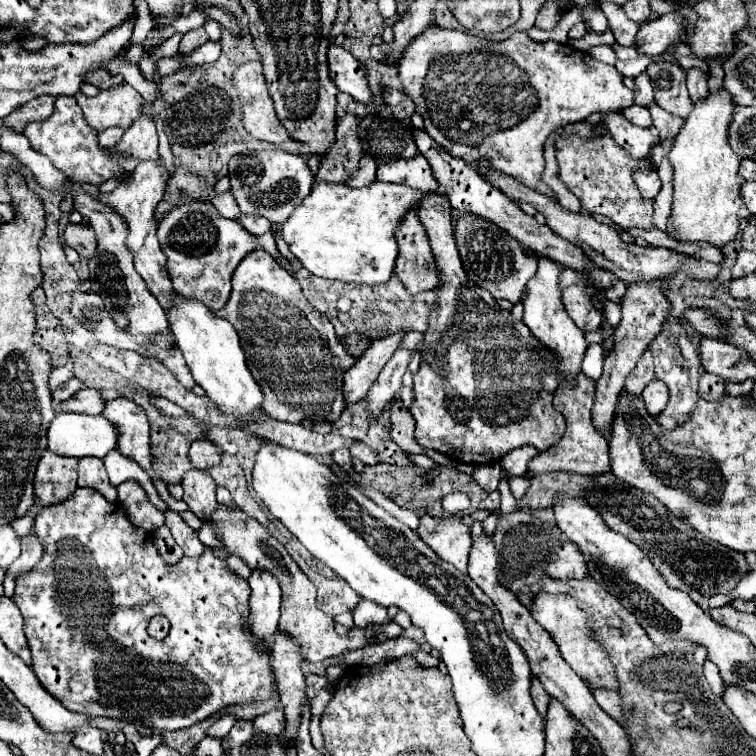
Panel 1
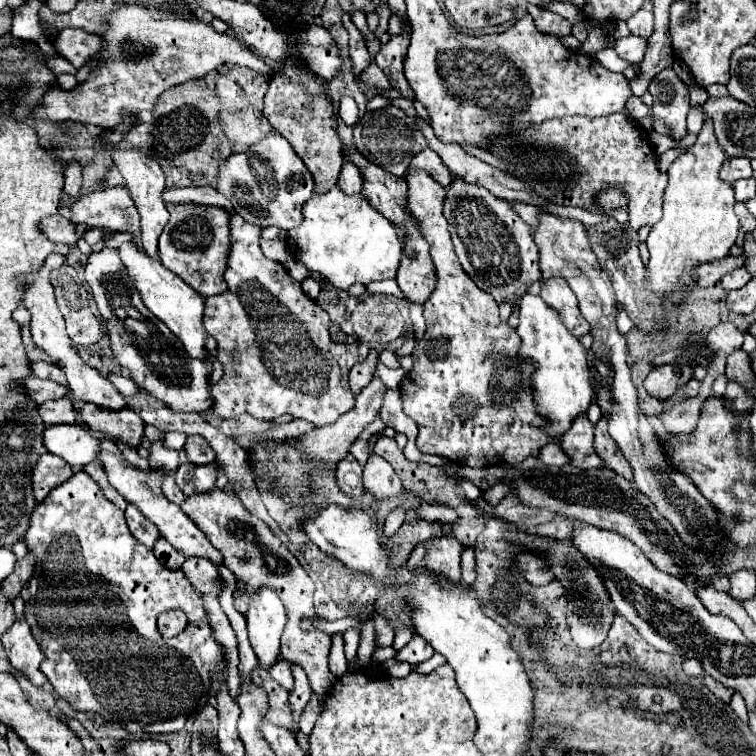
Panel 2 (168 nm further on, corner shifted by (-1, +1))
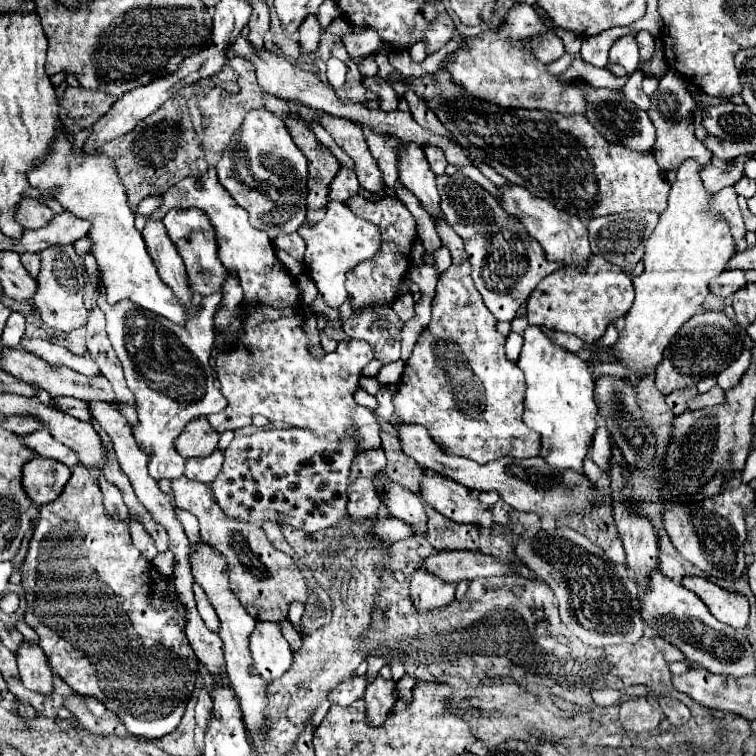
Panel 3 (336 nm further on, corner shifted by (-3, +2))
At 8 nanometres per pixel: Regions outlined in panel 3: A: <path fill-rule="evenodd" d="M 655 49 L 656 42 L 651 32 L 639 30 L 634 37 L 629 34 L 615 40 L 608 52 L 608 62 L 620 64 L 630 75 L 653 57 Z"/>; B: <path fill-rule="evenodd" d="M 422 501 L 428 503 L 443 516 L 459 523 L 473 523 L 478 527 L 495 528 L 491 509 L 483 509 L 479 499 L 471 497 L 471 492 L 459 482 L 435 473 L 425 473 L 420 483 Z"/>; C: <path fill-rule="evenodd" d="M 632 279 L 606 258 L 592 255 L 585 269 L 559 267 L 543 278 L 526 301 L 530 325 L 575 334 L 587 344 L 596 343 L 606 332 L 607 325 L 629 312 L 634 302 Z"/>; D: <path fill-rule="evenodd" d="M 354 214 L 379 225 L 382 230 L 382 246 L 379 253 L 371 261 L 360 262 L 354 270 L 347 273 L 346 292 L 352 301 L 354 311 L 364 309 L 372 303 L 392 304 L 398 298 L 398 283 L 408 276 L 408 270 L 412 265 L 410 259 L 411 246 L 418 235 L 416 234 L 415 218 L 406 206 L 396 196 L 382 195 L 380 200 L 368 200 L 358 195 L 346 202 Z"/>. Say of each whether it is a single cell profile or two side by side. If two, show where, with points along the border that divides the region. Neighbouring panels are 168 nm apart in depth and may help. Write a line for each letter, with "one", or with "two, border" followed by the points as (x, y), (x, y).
A: two, border (634, 36), (638, 45), (639, 61), (641, 63)
B: one
C: one
D: one

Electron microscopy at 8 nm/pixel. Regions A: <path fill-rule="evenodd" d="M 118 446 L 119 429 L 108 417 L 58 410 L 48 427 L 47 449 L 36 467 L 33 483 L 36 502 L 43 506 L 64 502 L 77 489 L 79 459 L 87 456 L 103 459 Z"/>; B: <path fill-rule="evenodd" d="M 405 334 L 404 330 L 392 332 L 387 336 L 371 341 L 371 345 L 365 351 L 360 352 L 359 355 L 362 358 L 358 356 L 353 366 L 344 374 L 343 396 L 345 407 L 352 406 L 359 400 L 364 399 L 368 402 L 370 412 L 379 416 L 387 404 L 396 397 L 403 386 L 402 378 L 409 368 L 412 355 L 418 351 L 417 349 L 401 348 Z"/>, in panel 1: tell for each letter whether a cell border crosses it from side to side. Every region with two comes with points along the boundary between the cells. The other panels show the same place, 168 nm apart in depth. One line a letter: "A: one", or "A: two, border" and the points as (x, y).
A: two, border (46, 449), (59, 455), (69, 455), (78, 459)
B: two, border (400, 347), (384, 364), (363, 398)

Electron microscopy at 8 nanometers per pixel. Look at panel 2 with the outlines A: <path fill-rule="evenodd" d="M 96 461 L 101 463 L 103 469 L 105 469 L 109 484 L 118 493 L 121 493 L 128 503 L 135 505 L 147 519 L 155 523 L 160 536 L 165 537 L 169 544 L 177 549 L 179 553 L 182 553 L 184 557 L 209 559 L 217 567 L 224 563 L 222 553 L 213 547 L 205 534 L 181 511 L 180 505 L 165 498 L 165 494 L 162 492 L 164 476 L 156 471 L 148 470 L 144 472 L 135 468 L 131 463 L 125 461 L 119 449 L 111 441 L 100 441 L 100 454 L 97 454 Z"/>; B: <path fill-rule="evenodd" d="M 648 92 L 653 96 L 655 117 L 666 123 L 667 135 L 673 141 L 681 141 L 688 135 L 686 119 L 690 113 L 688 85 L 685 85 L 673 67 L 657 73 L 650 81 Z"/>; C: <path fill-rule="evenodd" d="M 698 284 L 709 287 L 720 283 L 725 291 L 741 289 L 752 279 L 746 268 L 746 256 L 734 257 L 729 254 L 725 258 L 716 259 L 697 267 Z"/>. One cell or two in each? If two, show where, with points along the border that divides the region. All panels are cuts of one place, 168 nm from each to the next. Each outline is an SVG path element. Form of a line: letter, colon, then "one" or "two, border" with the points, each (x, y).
A: one
B: one
C: two, border (745, 266), (742, 265), (730, 270), (719, 281)

